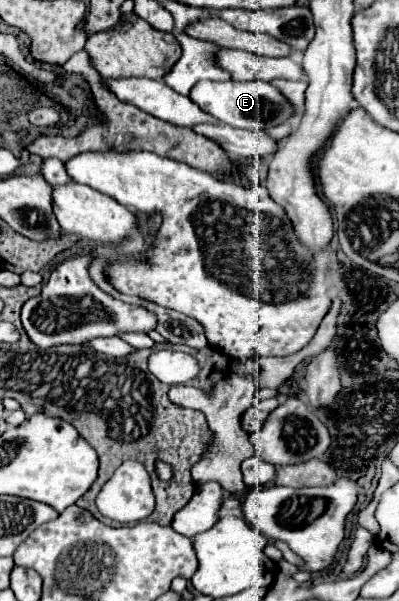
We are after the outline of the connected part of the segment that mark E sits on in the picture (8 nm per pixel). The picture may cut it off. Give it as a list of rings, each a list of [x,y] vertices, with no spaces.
[[[252,80],[252,82],[198,82],[194,90],[190,92],[190,98],[202,106],[208,114],[214,114],[222,124],[234,126],[234,128],[246,128],[246,130],[268,130],[272,126],[278,126],[282,122],[288,122],[294,116],[294,106],[282,96],[278,88],[274,88],[270,82],[264,80]]]

